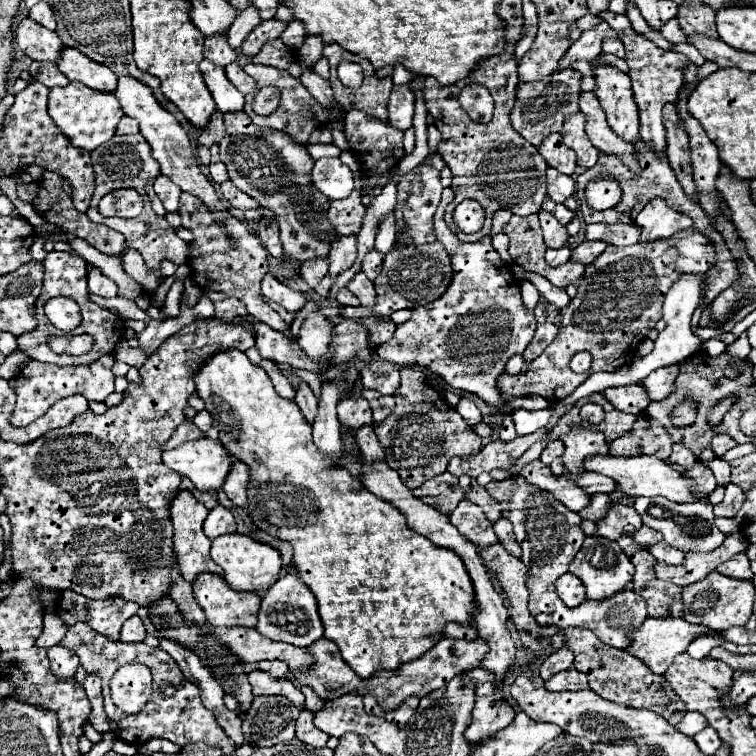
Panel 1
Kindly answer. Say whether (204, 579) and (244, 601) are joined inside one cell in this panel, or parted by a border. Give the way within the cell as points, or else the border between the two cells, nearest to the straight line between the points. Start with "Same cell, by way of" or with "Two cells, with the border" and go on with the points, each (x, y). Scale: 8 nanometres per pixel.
Same cell, by way of (225, 597)

